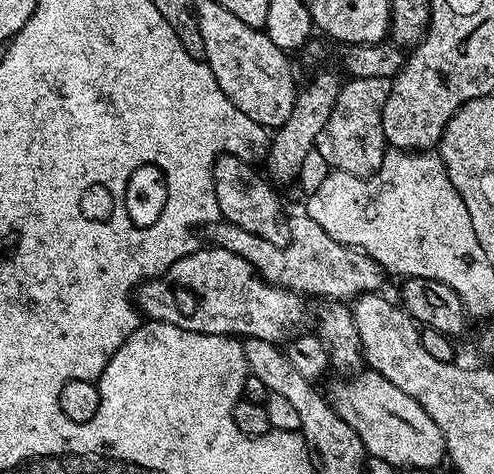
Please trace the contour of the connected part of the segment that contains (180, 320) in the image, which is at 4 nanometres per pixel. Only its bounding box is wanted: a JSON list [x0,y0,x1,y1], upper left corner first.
[136,246,306,341]

